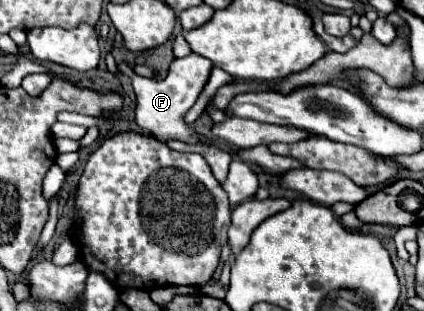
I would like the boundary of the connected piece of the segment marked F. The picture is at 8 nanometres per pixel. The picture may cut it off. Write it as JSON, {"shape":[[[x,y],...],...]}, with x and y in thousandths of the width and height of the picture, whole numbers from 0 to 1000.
{"shape":[[[450,174],[450,180],[436,180],[436,186],[408,193],[389,257],[351,257],[351,251],[323,244],[304,212],[285,206],[285,232],[309,251],[314,289],[318,289],[318,309],[323,309],[318,392],[337,418],[361,424],[361,437],[370,437],[384,457],[399,450],[399,444],[417,444],[417,450],[441,457],[441,405],[432,405],[432,373],[460,334],[465,309],[474,302],[479,277],[488,270],[498,219],[502,219],[502,206],[488,186]]]}

